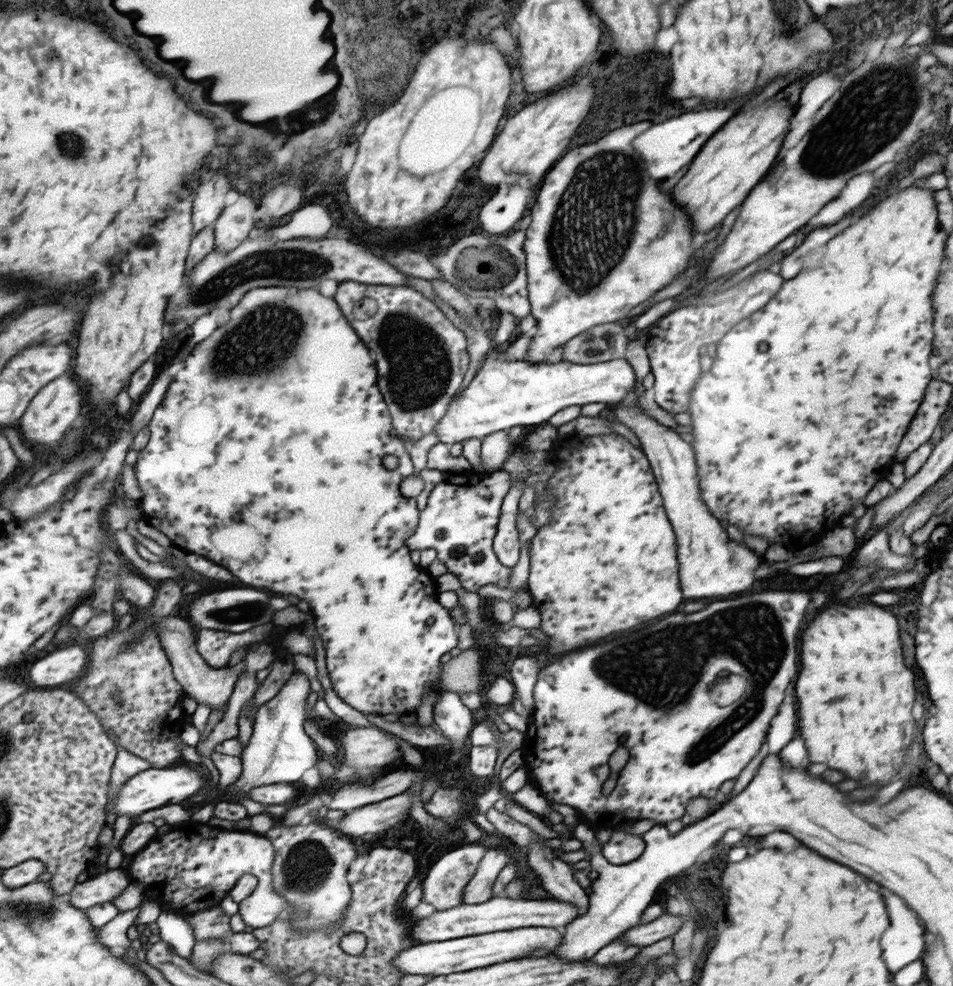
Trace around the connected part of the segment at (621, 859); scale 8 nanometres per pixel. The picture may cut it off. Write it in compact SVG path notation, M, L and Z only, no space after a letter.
M614 830L609 839L601 846L600 851L609 864L627 864L635 860L644 849L641 836Z

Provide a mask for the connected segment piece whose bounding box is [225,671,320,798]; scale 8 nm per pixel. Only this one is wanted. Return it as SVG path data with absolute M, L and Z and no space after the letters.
M295 671L281 690L258 709L254 717L253 737L242 754L243 774L225 792L231 793L234 798L248 796L251 789L257 787L299 780L309 768L319 765L317 746L305 732L309 693L309 678L301 671Z

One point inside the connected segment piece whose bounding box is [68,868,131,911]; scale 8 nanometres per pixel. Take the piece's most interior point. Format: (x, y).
(104, 887)

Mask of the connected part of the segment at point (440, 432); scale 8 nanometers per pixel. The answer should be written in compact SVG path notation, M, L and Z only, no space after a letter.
M485 356L475 376L465 389L453 395L453 401L445 409L444 417L433 429L438 442L455 447L467 438L481 439L487 434L508 430L521 425L529 429L545 423L549 416L565 406L581 406L585 403L601 402L611 407L617 402L633 398L641 410L663 426L673 424L673 415L662 409L651 398L645 398L635 390L637 381L633 367L625 359L596 362L595 364L573 364L563 360L529 364L524 360L506 361Z

